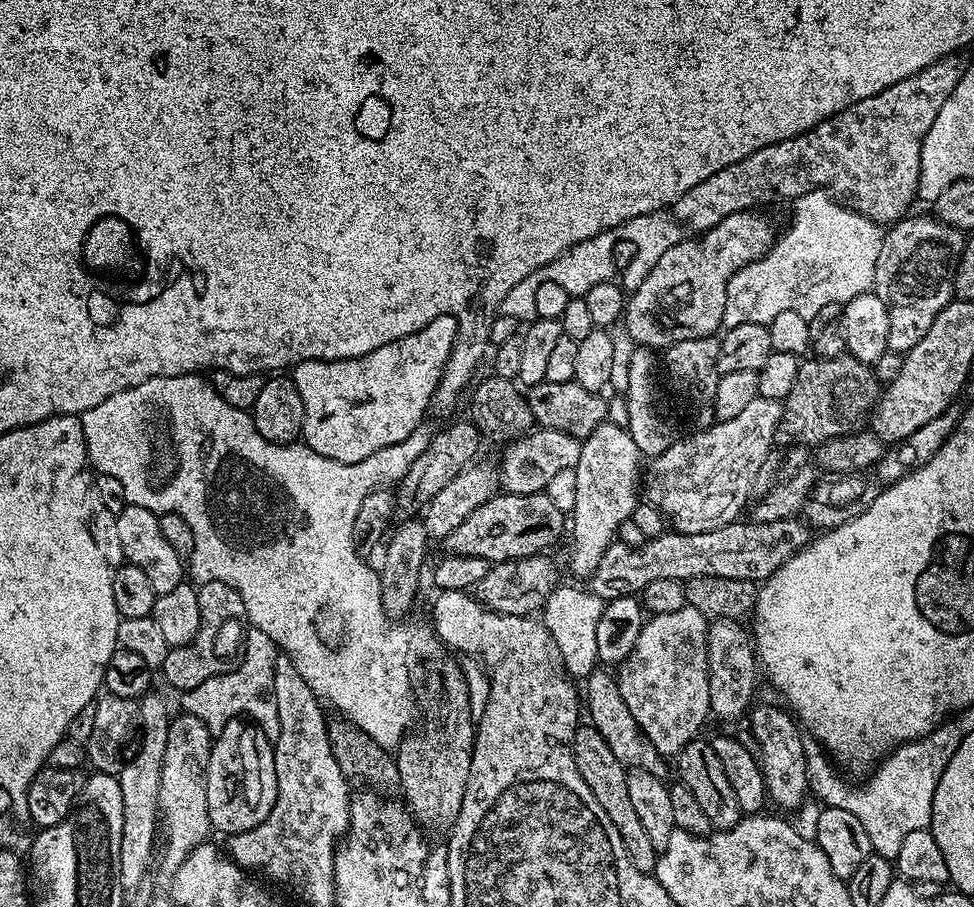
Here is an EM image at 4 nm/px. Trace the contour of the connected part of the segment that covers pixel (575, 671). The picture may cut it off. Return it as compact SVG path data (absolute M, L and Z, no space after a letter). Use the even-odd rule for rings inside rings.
M558 586L542 609L544 629L550 633L560 651L560 662L569 677L587 678L598 664L598 618L602 618L605 601L593 592L580 588Z

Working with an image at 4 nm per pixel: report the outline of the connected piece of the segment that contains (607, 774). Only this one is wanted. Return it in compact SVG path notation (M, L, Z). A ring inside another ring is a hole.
M591 726L577 727L572 739L572 753L574 766L578 766L578 774L582 774L582 782L590 786L594 798L598 798L598 806L602 806L602 810L610 814L610 822L614 822L626 846L626 854L630 862L634 862L638 870L649 874L655 873L658 849L654 846L654 842L650 842L650 837L646 834L642 822L638 822L638 813L635 812L630 802L630 793L626 791L629 769L625 768L622 762L618 762L618 758L614 758L610 746L606 746L606 738L602 738L602 734L598 734L598 730Z

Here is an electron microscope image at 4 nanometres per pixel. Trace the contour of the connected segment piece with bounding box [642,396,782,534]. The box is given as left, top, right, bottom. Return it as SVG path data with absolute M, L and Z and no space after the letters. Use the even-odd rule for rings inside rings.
M756 396L750 406L745 406L738 418L712 422L705 432L696 432L693 436L677 438L668 450L651 457L647 461L642 484L651 503L664 511L671 527L686 534L706 534L718 530L718 526L737 523L740 511L747 509L752 496L754 477L766 462L766 454L774 451L776 427L782 418L782 404L779 400Z

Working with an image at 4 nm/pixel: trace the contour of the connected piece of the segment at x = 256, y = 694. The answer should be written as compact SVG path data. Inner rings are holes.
M249 627L242 655L235 667L221 676L206 678L202 686L194 686L189 692L183 693L179 697L180 704L184 707L181 709L187 715L202 721L214 734L219 734L228 720L243 716L251 718L265 732L268 724L260 723L264 721L264 716L268 716L268 708L272 708L272 716L278 716L278 706L274 702L274 662L277 655L278 646L272 639L262 634L262 630Z

